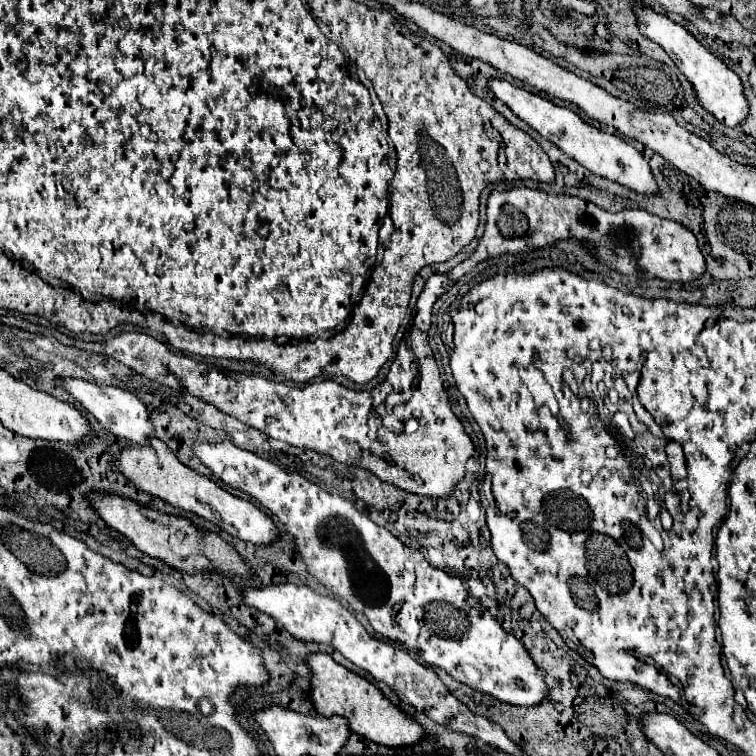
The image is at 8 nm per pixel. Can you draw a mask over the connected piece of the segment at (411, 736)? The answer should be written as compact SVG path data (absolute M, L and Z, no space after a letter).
M310 653L306 657L306 665L310 669L310 701L314 709L324 715L342 715L348 719L348 727L352 733L362 735L378 745L386 747L404 747L420 741L424 737L424 731L418 723L408 719L396 705L392 705L368 679L348 671L346 667L338 665L330 655L326 653Z

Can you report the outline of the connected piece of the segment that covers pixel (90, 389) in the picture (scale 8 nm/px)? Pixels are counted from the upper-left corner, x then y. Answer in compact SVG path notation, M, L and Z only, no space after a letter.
M60 377L58 383L62 385L62 389L66 389L74 397L76 403L80 403L88 413L92 413L104 429L108 429L110 433L114 433L120 439L126 439L126 441L132 441L138 445L146 443L148 433L144 429L144 421L146 421L148 413L146 413L146 405L134 393L124 391L120 387L102 387L92 381L72 379L72 377L66 377L66 379Z

